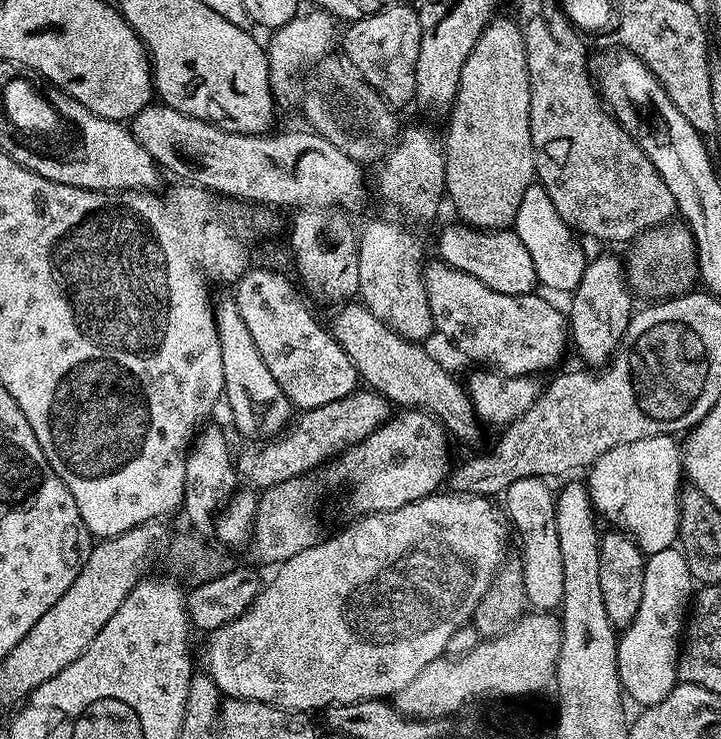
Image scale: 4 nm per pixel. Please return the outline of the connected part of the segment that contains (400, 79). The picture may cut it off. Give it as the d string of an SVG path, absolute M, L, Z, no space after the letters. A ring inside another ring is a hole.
M394 2L389 8L375 12L369 16L363 16L360 20L353 20L347 25L348 33L344 36L344 52L348 55L347 63L357 68L359 75L367 83L371 84L389 104L413 103L416 95L416 67L418 66L418 54L420 53L420 39L422 38L422 26L420 25L420 13L415 7L408 4Z

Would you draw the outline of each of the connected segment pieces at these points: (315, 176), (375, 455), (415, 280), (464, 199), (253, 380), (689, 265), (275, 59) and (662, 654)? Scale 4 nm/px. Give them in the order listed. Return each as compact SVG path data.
M163 102L147 104L138 115L132 117L130 127L136 141L165 173L173 172L174 175L181 176L179 178L181 181L196 184L199 188L207 188L221 197L233 196L236 202L254 200L260 203L260 206L289 204L292 210L338 208L349 214L356 214L356 211L367 202L368 192L370 196L369 185L368 188L364 185L365 169L362 165L354 158L342 154L342 150L338 150L334 142L322 138L311 130L280 132L277 136L272 136L273 134L247 136L227 132L206 120L184 116Z
M403 409L399 414L398 418L390 417L362 442L340 453L327 466L259 493L256 521L250 524L250 541L253 554L262 563L275 565L321 543L320 499L335 488L344 487L348 491L348 508L356 512L352 514L401 509L441 489L439 486L445 483L450 470L450 438L445 425L423 409Z
M372 220L358 232L358 296L364 307L402 338L428 342L434 336L420 260L420 240L396 220Z
M493 17L462 66L459 90L448 114L450 120L442 146L446 196L459 215L457 217L469 227L484 231L509 229L524 192L535 181L536 156L529 132L529 102L528 63L520 25L513 17Z
M228 298L215 305L216 329L218 342L222 346L222 366L224 367L224 394L223 399L232 411L233 429L237 428L244 436L249 436L249 441L263 442L271 437L280 435L288 427L294 416L292 404L278 382L274 382L274 374L262 362L262 354L258 354L258 346L254 346L254 338L250 338L250 330L246 330L246 322L242 322L242 314L238 314L235 299Z
M669 222L660 224L657 228L647 228L641 236L631 241L630 247L632 249L628 252L628 260L626 256L626 280L637 293L640 291L644 296L652 296L648 298L667 298L683 293L685 290L693 287L694 277L698 272L695 265L696 239L692 236L692 231L687 224L683 222Z
M323 10L311 11L299 13L287 24L275 29L266 44L269 84L273 100L281 109L297 107L303 101L304 80L300 76L329 52L336 34L335 17Z
M679 547L658 550L658 554L645 559L642 606L638 606L634 622L619 633L616 645L620 687L631 703L633 700L639 706L657 704L676 687L676 663L680 661L682 633L693 599L694 581Z

